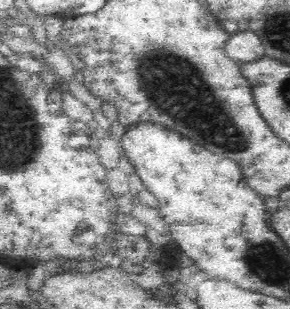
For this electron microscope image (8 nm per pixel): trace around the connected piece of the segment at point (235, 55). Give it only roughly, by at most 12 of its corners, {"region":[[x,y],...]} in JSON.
{"region":[[253,32],[231,36],[225,51],[239,67],[267,57]]}

